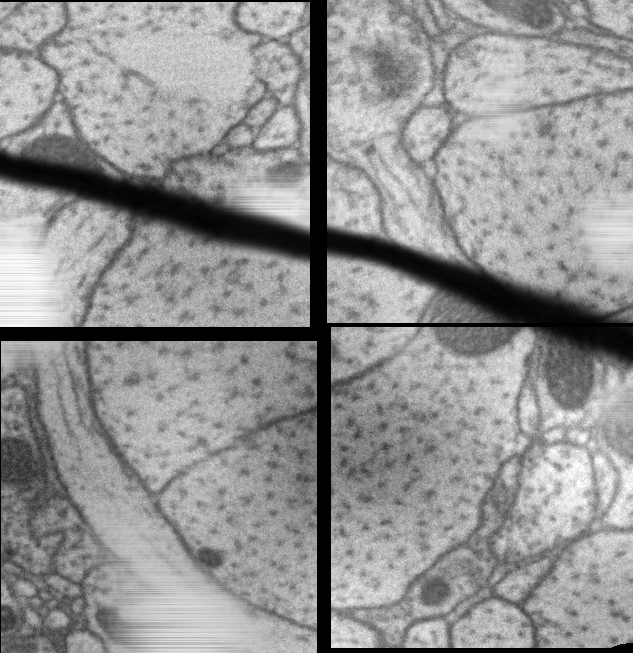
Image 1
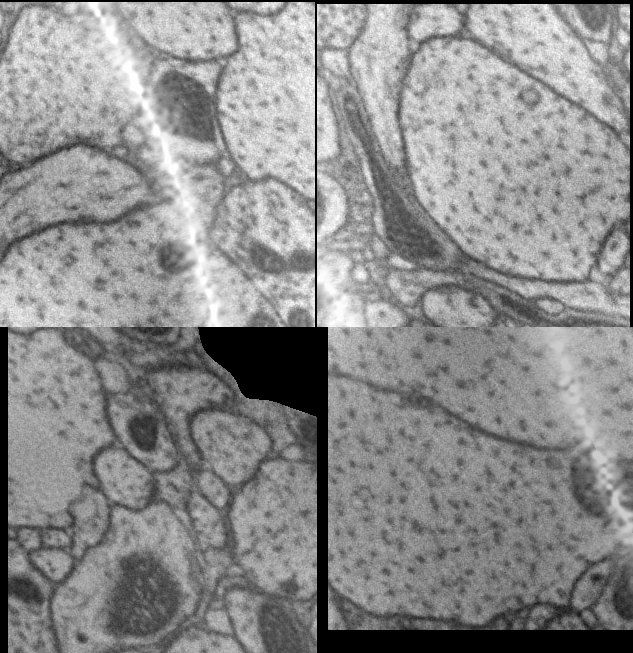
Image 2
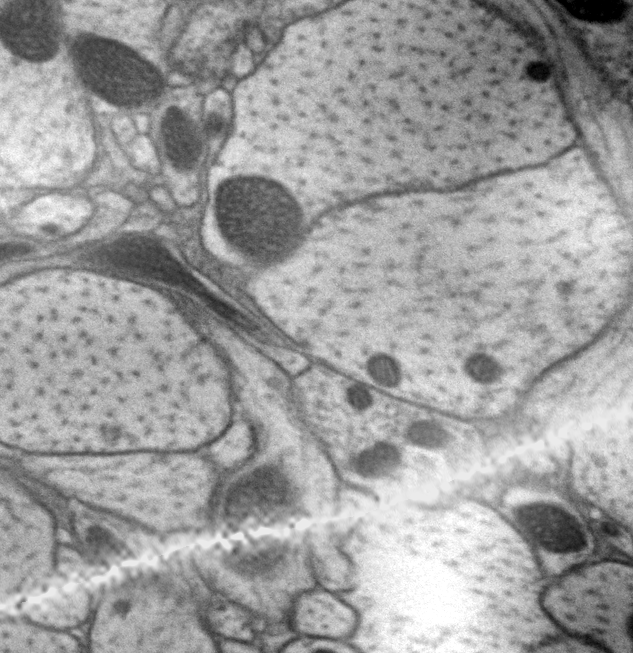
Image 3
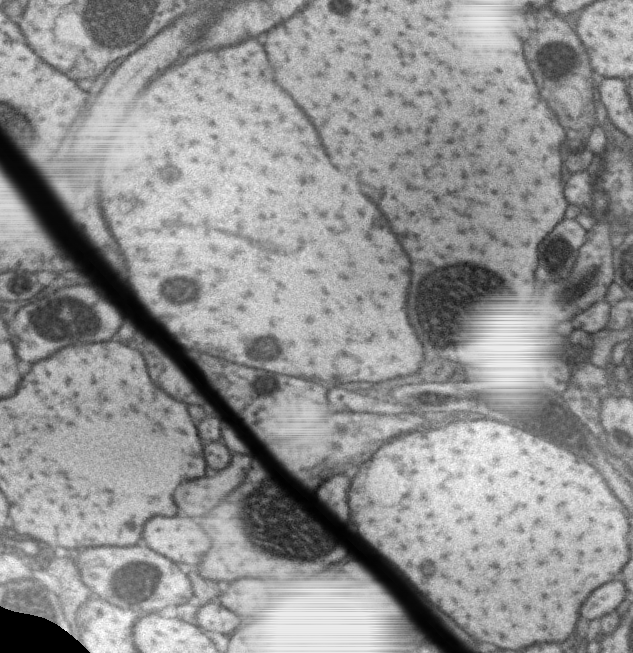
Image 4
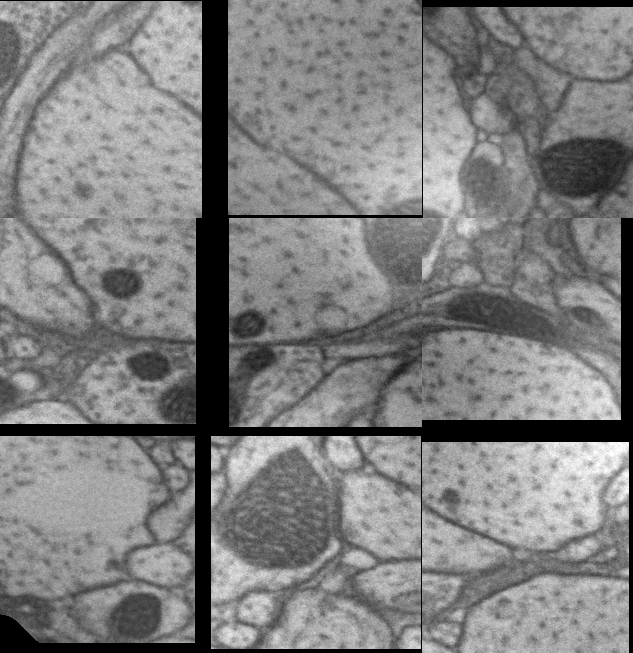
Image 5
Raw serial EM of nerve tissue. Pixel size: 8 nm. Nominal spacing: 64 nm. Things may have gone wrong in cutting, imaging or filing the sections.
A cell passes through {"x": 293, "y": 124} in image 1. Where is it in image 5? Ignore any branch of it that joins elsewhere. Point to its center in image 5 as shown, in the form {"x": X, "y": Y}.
{"x": 187, "y": 450}

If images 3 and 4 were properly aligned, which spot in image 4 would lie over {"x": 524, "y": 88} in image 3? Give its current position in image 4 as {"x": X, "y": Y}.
{"x": 340, "y": 30}

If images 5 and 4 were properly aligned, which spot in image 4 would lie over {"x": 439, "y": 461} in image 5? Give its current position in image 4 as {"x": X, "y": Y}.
{"x": 429, "y": 527}

